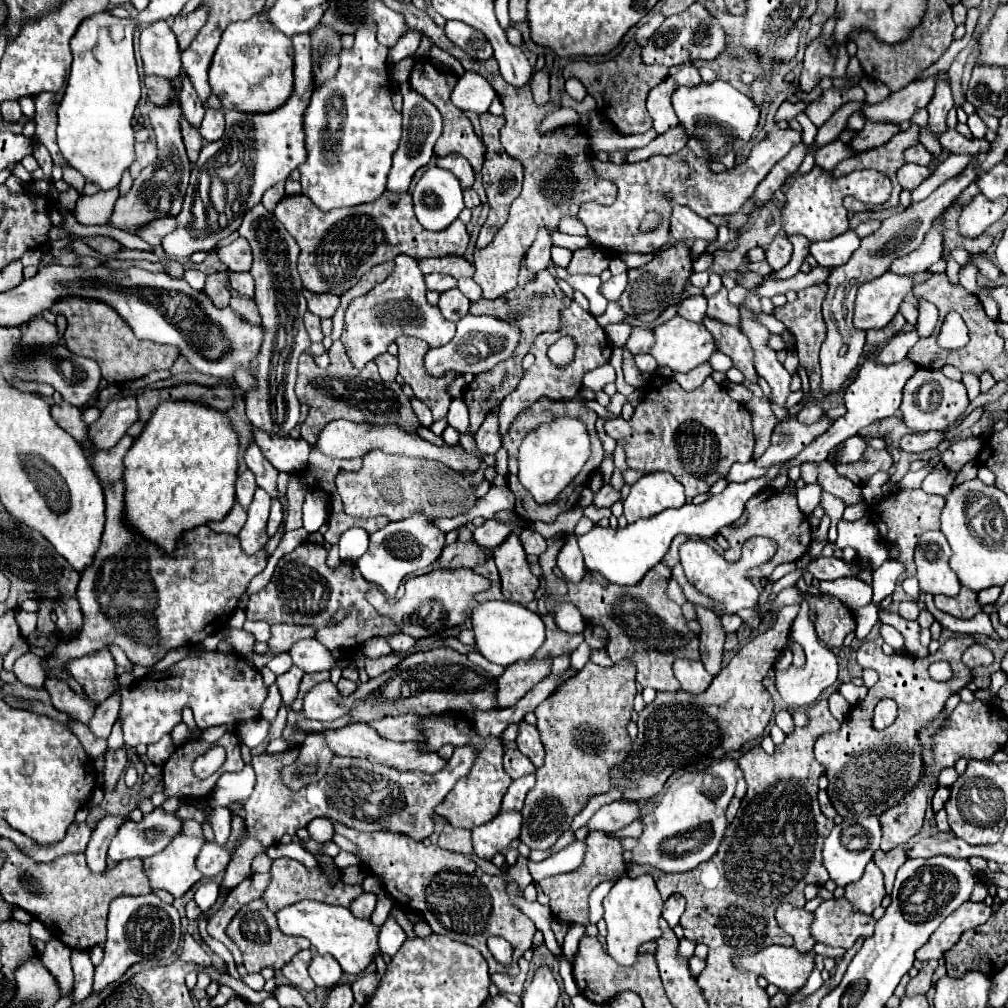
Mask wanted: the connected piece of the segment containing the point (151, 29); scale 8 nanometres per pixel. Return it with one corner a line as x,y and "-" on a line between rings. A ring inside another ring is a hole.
155,22
141,30
139,52
145,74
175,80
181,74
181,50
167,22

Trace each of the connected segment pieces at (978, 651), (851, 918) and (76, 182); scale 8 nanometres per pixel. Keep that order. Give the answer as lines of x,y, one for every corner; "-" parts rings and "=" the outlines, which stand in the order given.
973,644
963,652
963,664
967,668
977,668
977,666
987,666
993,662
993,652
987,646
=
831,898
813,912
811,938
827,946
851,948
859,936
871,936
873,926
875,920
855,912
845,898
=
63,166
63,180
67,184
71,184
73,188
77,188
77,192
81,194
81,190
83,190
83,176
79,172
75,172
71,166

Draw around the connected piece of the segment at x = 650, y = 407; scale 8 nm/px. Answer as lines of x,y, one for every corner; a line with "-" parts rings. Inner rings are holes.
711,376
695,390
687,392
677,382
653,378
647,382
643,402
635,408
629,422
607,420
605,430
611,438
625,440
627,466
633,470
667,470
683,486
687,500
707,494
711,486
725,478
733,462
749,462
753,456
755,434
747,408
727,396

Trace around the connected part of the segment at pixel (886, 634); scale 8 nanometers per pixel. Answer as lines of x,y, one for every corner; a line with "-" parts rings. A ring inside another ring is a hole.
883,624
883,626
881,626
881,636
883,636
883,640
885,640
889,646
893,646
895,650
903,650
903,648
905,648
905,640
903,640
901,632
895,630
893,626

